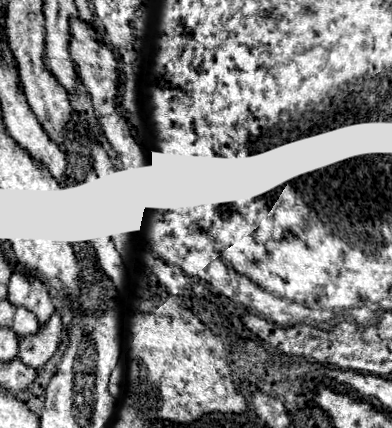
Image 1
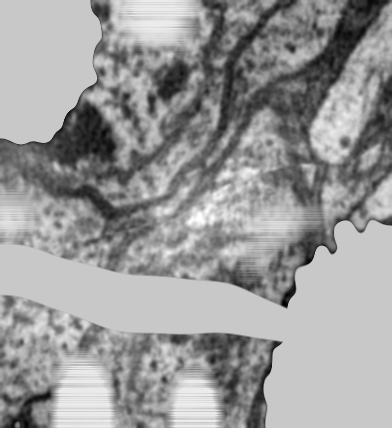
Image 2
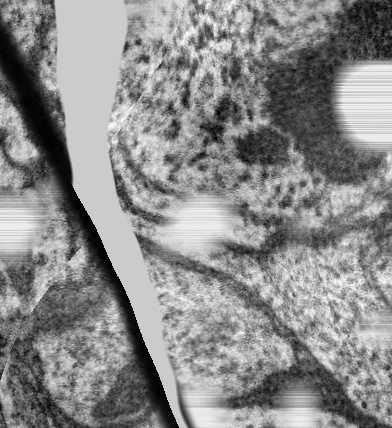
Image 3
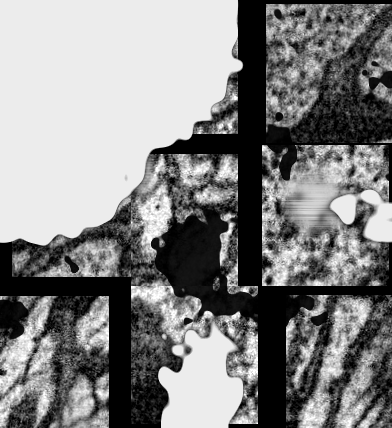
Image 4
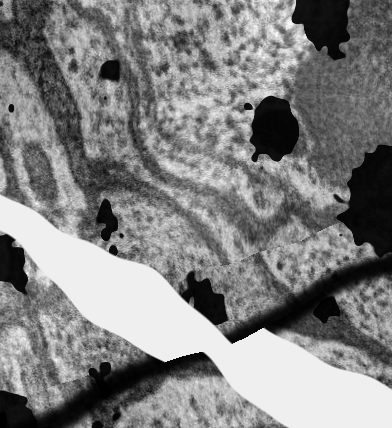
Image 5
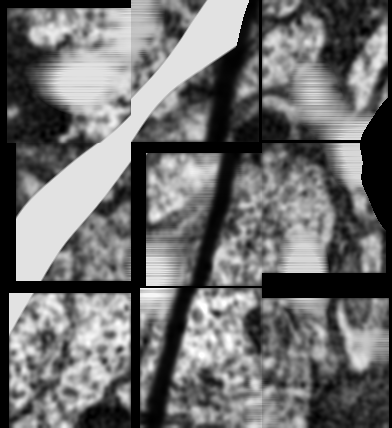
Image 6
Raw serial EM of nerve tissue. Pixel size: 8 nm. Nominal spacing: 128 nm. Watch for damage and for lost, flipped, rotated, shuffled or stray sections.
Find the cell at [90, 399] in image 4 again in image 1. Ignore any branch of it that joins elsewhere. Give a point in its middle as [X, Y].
[32, 295]

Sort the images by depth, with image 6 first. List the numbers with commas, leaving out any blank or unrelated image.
6, 2, 5, 3, 4, 1

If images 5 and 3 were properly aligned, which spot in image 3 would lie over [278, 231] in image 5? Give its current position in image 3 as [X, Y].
[266, 235]

